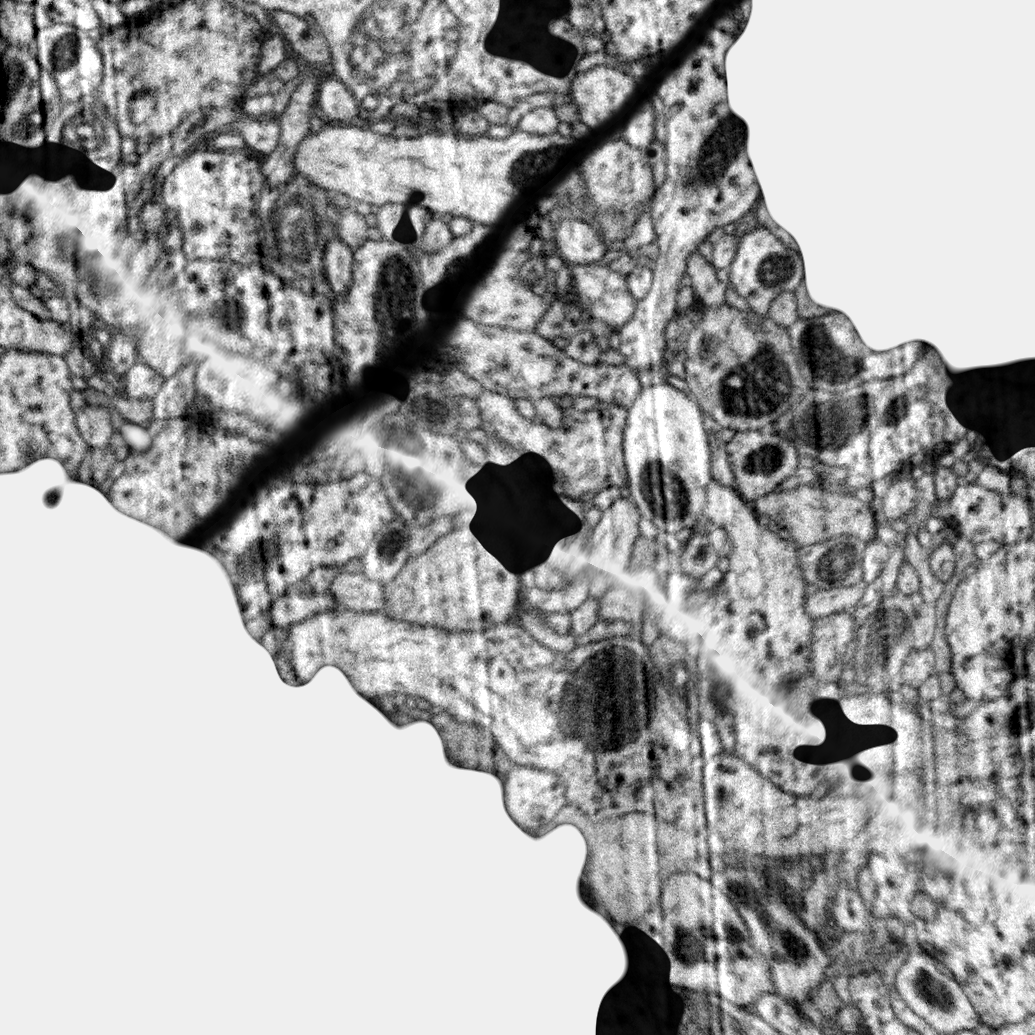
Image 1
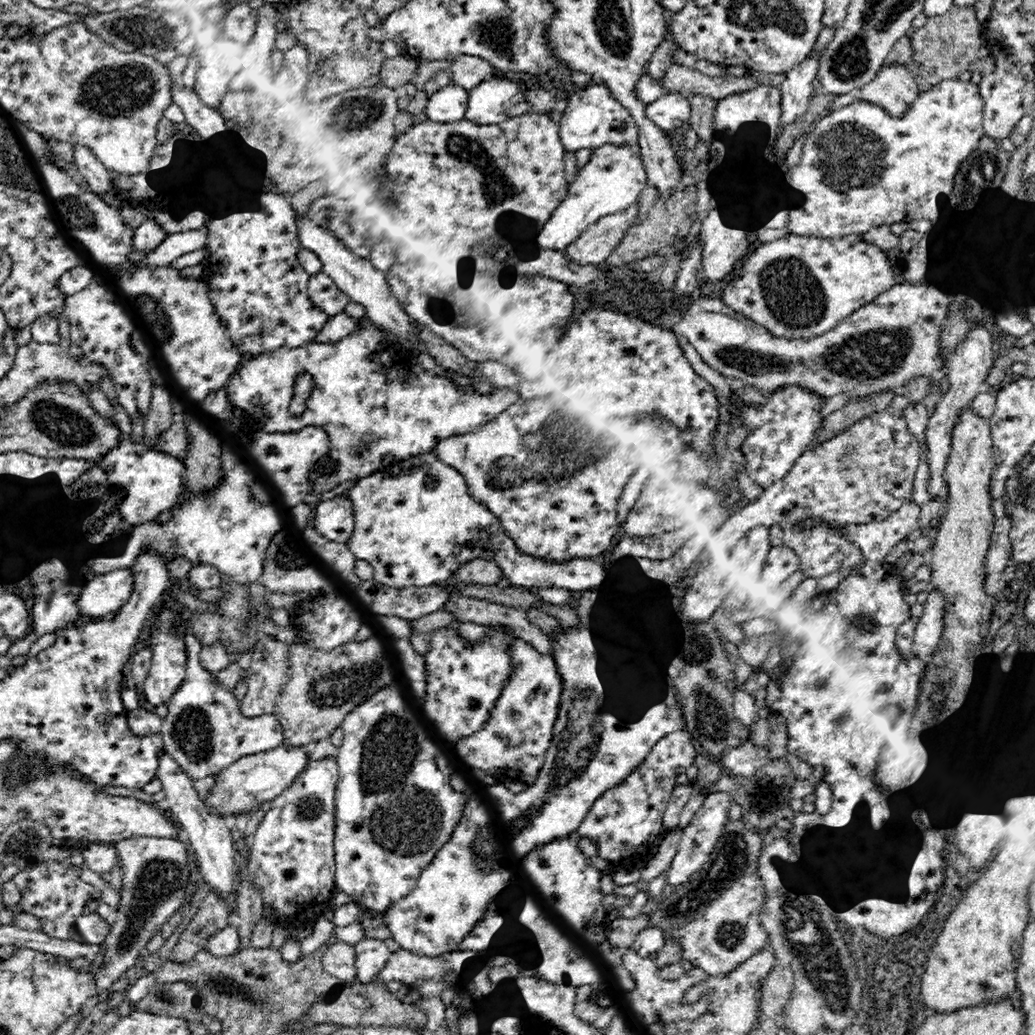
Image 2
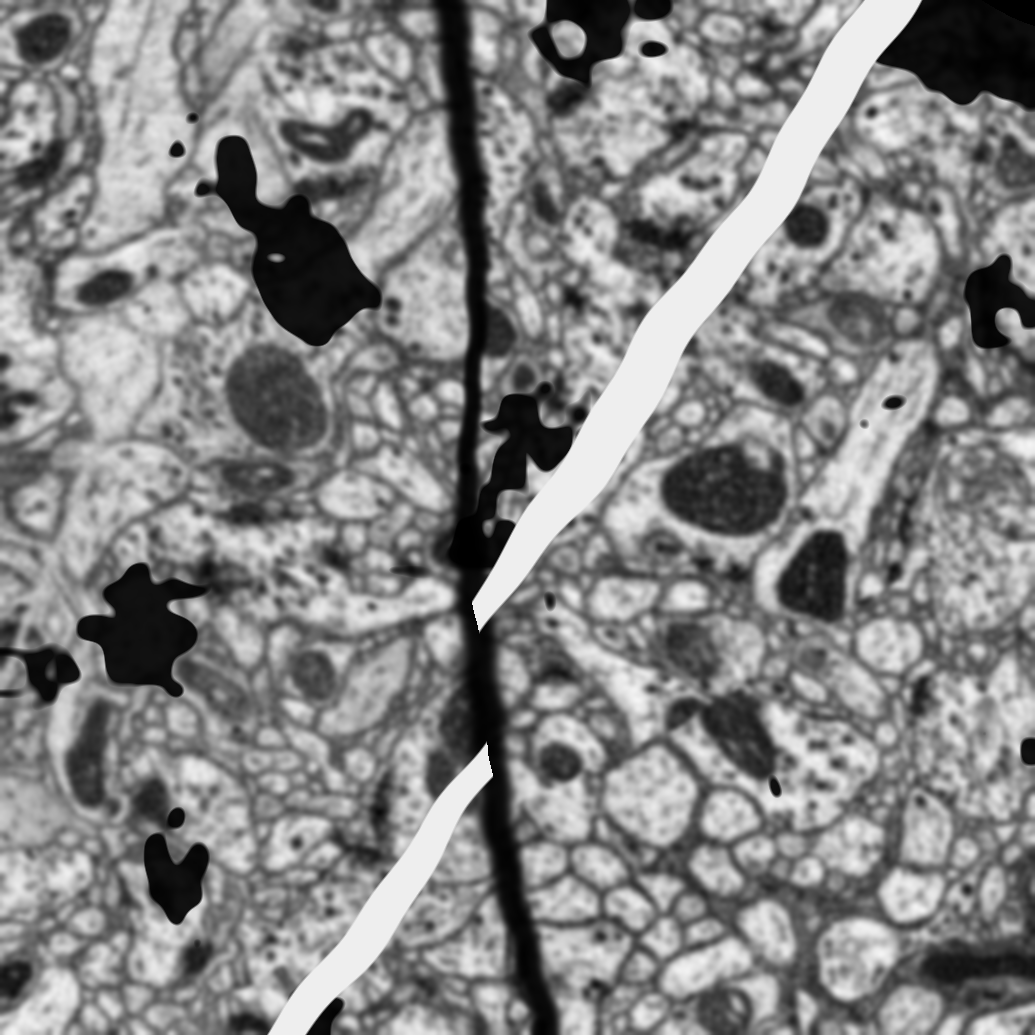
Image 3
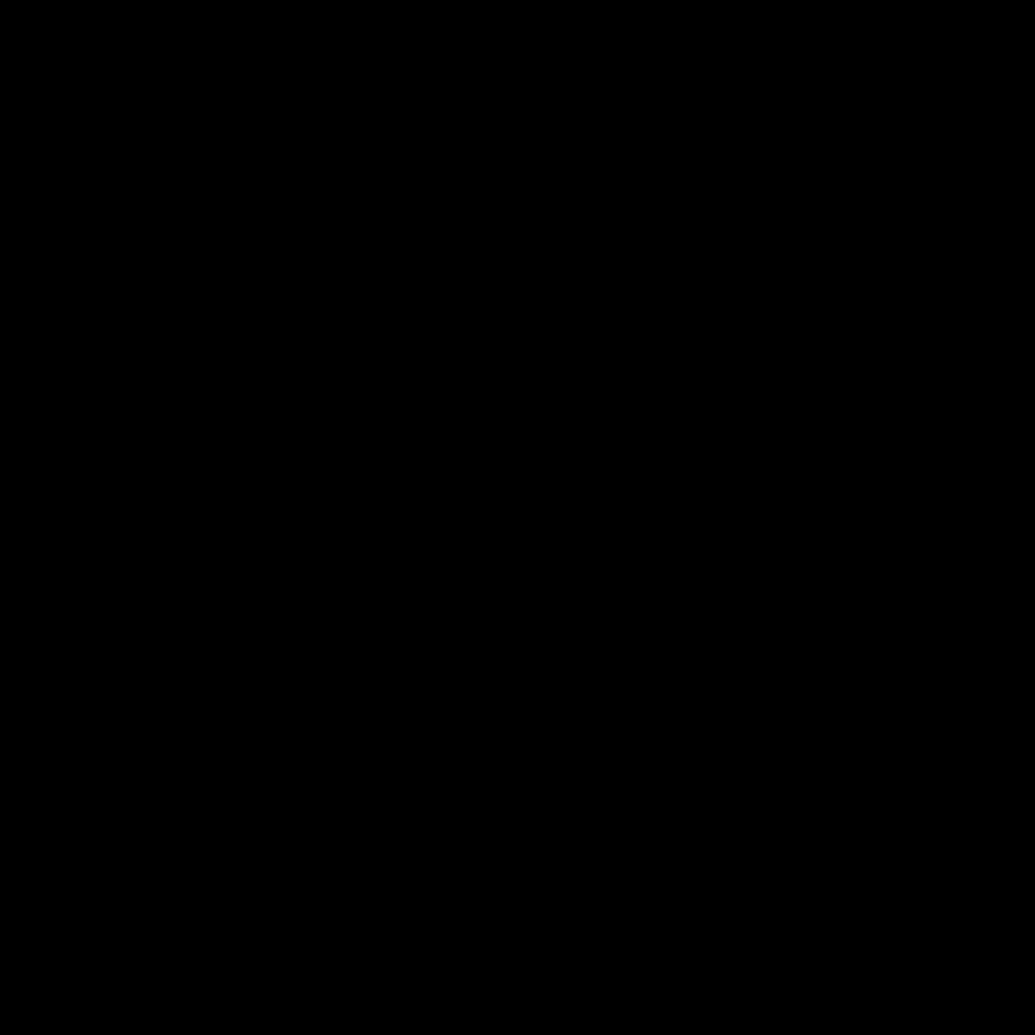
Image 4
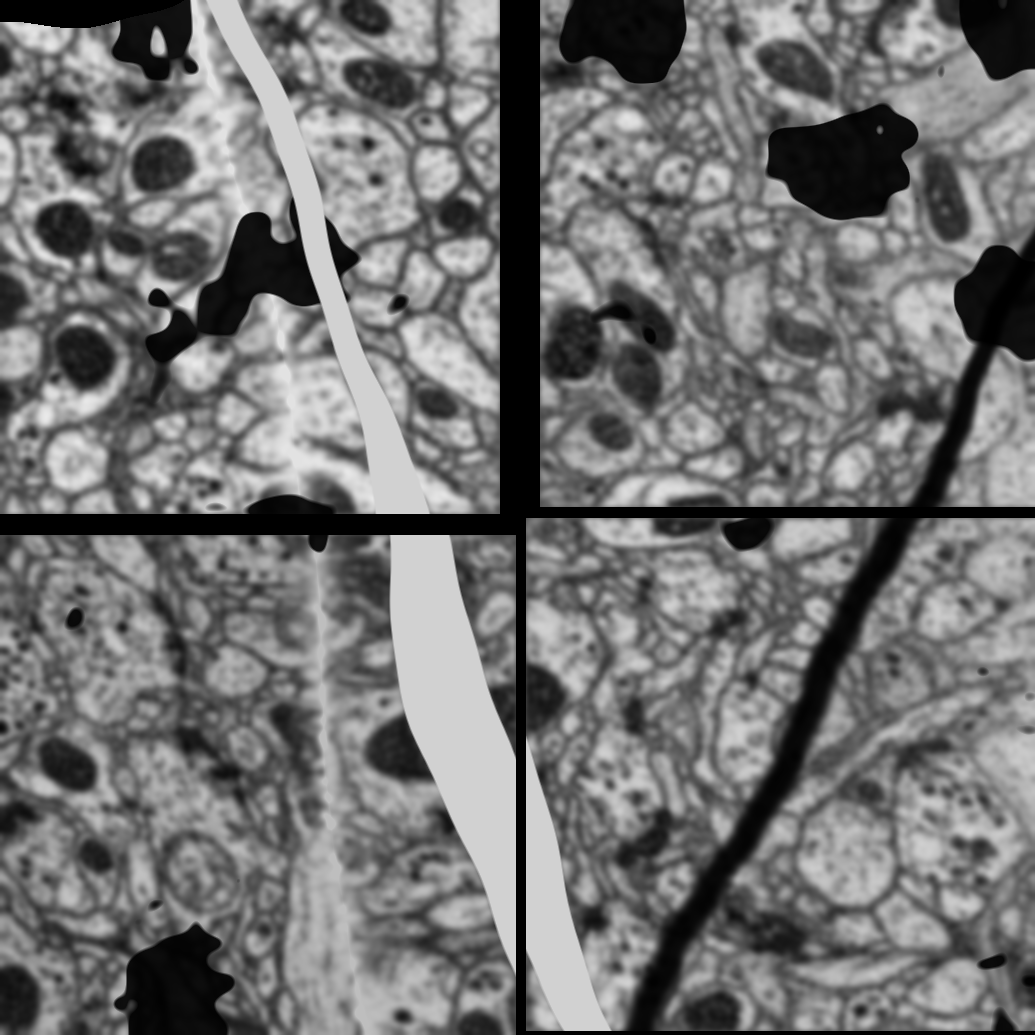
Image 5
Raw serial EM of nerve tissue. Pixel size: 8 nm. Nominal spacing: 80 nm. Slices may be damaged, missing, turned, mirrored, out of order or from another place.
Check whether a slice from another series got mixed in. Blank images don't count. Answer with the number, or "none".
2

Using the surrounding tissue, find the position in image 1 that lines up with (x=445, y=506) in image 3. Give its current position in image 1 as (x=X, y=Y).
(x=625, y=508)

